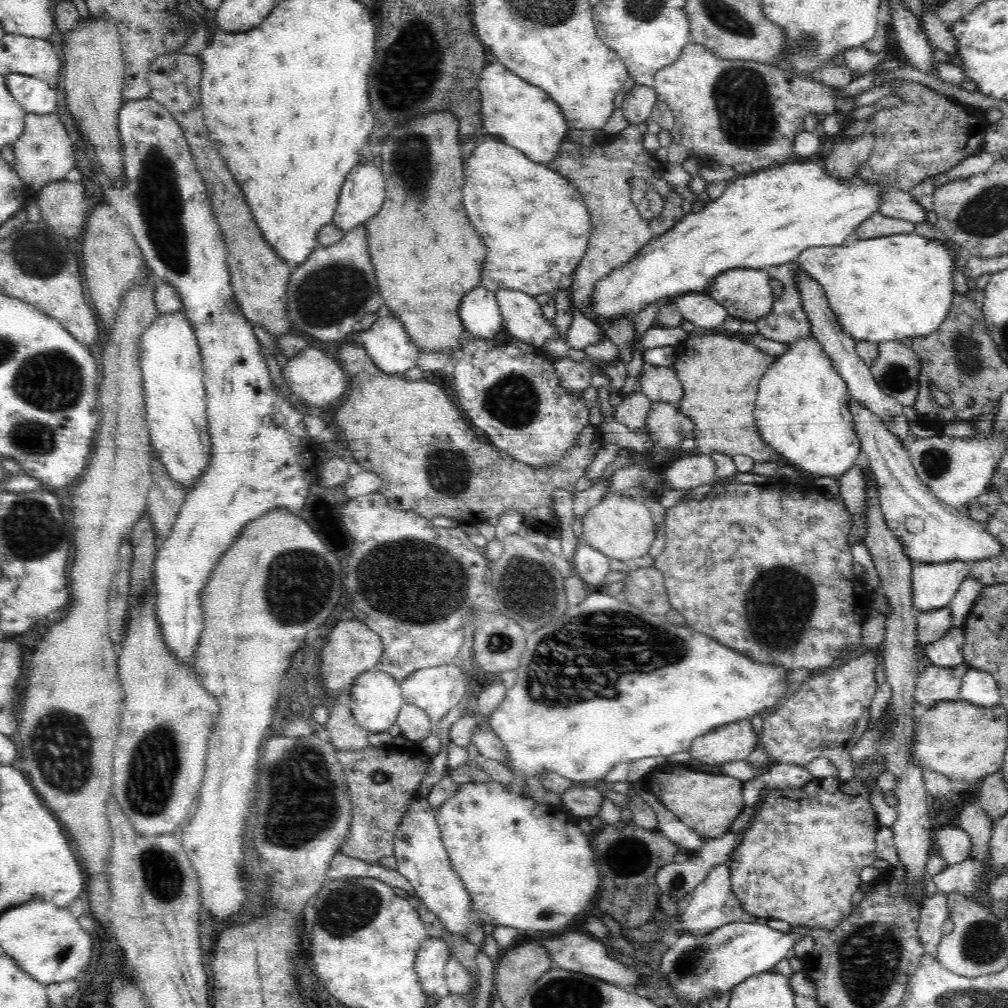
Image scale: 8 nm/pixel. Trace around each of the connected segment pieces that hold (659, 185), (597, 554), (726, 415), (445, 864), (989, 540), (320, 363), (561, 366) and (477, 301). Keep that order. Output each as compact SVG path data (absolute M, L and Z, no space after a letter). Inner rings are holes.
M646 122L629 124L616 133L612 144L598 144L587 150L583 160L564 150L557 154L554 160L547 163L548 168L562 174L578 188L590 215L591 229L586 254L584 254L580 266L576 268L576 272L573 272L572 277L568 280L568 284L574 308L591 321L599 322L600 325L613 322L612 319L600 321L596 317L596 311L592 309L592 296L594 296L592 292L594 292L596 282L600 278L608 276L610 272L614 272L616 268L624 266L626 262L630 262L648 242L652 242L654 238L672 230L687 214L682 209L682 203L685 200L664 180L664 164L642 145L643 136L647 130ZM630 178L641 178L649 182L654 190L661 195L663 210L658 218L644 220L639 215L631 199Z
M580 541L570 562L573 564L574 574L582 577L588 587L600 589L604 587L604 578L610 574L610 560L609 556Z
M695 332L678 342L678 357L672 364L684 389L682 401L678 406L682 413L696 424L691 439L696 453L722 453L731 458L735 455L746 455L760 464L780 461L780 455L772 451L772 447L761 439L752 416L760 378L772 366L775 358L762 352L756 345L740 339L738 335ZM704 346L708 346L712 358L704 354ZM698 348L704 348L702 354ZM708 360L716 362L716 366L710 366L710 370L706 370Z
M418 795L412 798L402 822L394 832L393 855L397 860L397 872L408 880L418 898L439 918L446 933L465 938L478 927L472 910L472 898L451 866L448 851L441 839L435 809L427 799Z
M856 401L850 403L850 413L854 418L861 450L868 456L871 474L879 486L879 503L886 525L896 535L910 560L919 560L921 563L956 560L973 562L1000 556L1002 543L988 532L986 524L975 522L963 511L938 500L935 493L924 486L912 467L909 453L902 445L903 441L891 434L878 416L868 408L860 407ZM908 518L920 518L924 522L922 530L916 534L908 532L905 528Z
M312 345L304 348L294 357L289 358L288 362L282 367L282 375L286 384L290 387L292 395L296 395L298 399L308 404L310 408L312 406L318 408L318 406L332 404L334 400L344 394L348 381L340 362L336 362L328 354L316 347L312 347Z
M567 356L553 362L556 373L560 375L562 385L577 396L581 396L583 392L592 387L592 376L590 369L585 362L577 362Z
M478 286L460 300L460 321L472 337L494 338L504 327L496 295Z

